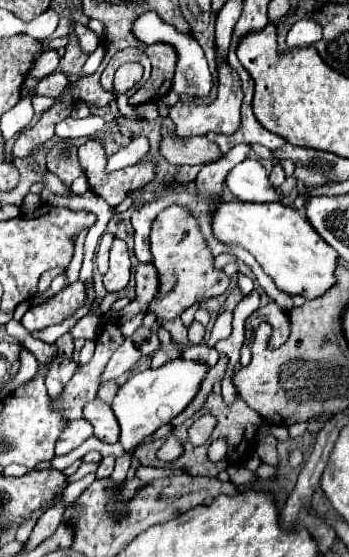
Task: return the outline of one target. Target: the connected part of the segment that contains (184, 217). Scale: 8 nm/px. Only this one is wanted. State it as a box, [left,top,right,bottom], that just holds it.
[102,206,230,382]

